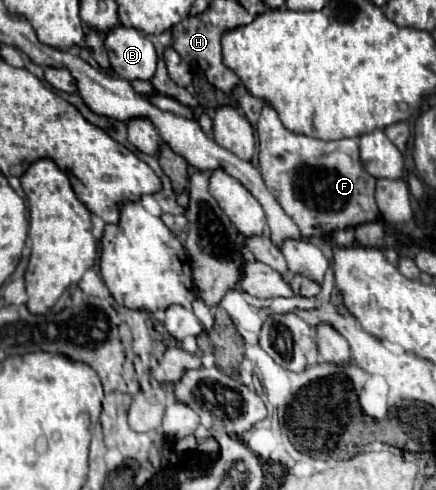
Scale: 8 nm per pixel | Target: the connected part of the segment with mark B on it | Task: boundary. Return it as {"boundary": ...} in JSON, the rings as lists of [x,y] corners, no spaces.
{"boundary":[[[117,25],[105,33],[105,49],[113,71],[127,81],[149,81],[157,67],[153,43],[137,29]]]}

